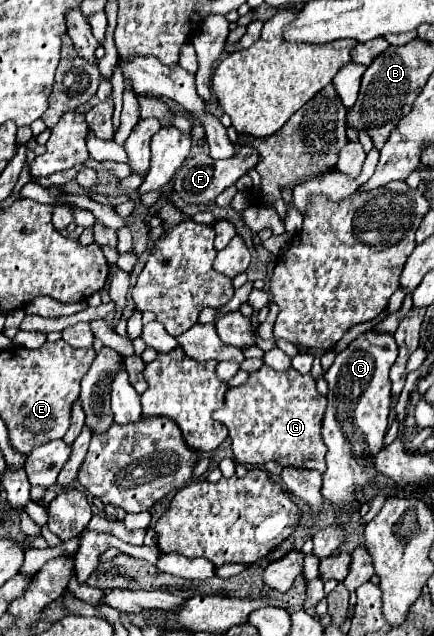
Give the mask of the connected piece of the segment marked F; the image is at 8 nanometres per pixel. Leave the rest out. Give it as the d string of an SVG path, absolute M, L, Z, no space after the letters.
M234 127L228 129L228 137L230 137L232 143L240 145L240 151L238 151L236 157L224 159L224 161L216 161L216 159L212 159L212 157L206 155L206 153L198 153L198 155L194 155L192 159L184 161L184 165L176 171L176 175L174 175L174 191L176 191L184 201L188 201L188 203L208 203L208 201L214 203L214 199L216 199L226 187L232 187L242 175L246 175L250 169L256 167L256 163L258 163L258 151L256 151L254 147L250 147L250 145L242 145Z

